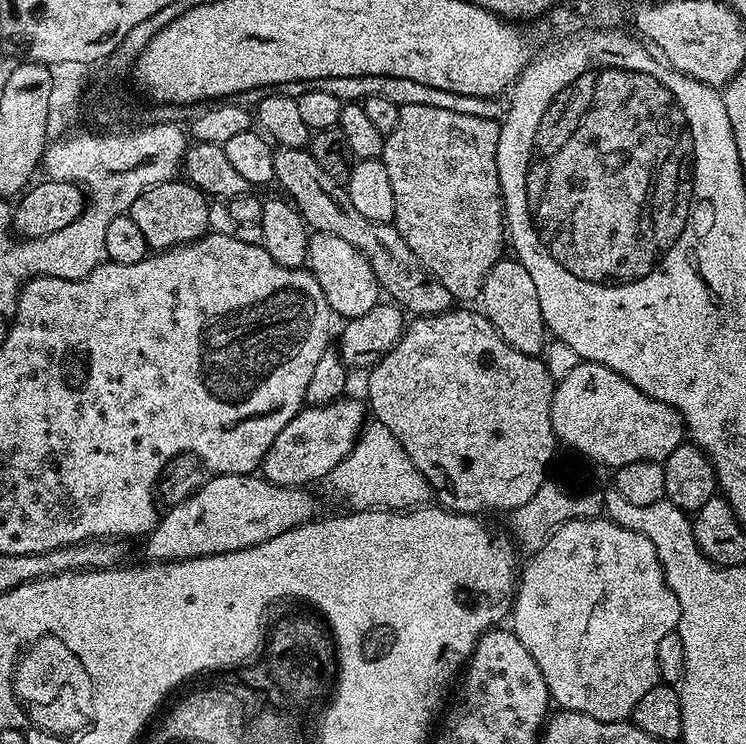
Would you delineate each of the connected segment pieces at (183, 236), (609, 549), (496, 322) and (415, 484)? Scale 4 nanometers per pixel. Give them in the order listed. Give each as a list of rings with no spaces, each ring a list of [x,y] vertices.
[[[177,178],[162,182],[154,188],[147,188],[141,196],[134,198],[130,214],[134,218],[135,224],[142,226],[142,234],[146,237],[149,249],[167,250],[173,246],[189,244],[205,235],[206,229],[209,227],[209,225],[207,226],[208,204],[210,204],[209,197],[205,196],[200,189],[188,183],[187,179]]]
[[[581,518],[568,520],[562,526],[558,526],[550,534],[550,538],[538,551],[527,557],[528,565],[523,565],[518,576],[518,589],[516,598],[510,613],[510,630],[526,646],[530,658],[542,670],[542,678],[546,678],[548,695],[553,701],[560,703],[559,707],[566,712],[581,712],[590,714],[590,718],[598,718],[602,722],[614,722],[615,720],[627,721],[632,715],[634,706],[642,702],[645,694],[655,684],[661,683],[658,674],[658,642],[666,638],[666,634],[677,631],[680,626],[680,607],[678,598],[674,598],[674,590],[664,577],[664,567],[658,558],[658,550],[654,550],[654,542],[634,530],[626,530],[626,526],[618,526],[607,518]]]
[[[502,258],[486,274],[478,301],[486,319],[502,334],[502,338],[514,350],[527,356],[540,356],[544,348],[546,329],[542,318],[542,305],[538,302],[538,289],[535,288],[526,266],[517,258]]]
[[[375,422],[369,423],[360,433],[360,439],[352,447],[350,455],[342,458],[338,466],[334,466],[334,470],[326,478],[326,484],[329,484],[352,510],[407,510],[427,505],[434,496],[432,487],[416,469],[414,462],[410,462],[398,438],[394,438],[394,434],[386,430],[386,426]]]

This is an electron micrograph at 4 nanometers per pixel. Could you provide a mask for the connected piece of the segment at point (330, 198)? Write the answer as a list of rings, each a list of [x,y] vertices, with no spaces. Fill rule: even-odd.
[[[277,147],[274,151],[274,174],[275,183],[284,187],[283,195],[296,205],[301,218],[312,232],[325,232],[343,238],[367,258],[378,278],[381,293],[387,299],[389,296],[392,299],[389,301],[395,307],[413,317],[442,314],[453,307],[450,290],[446,290],[446,286],[442,286],[442,282],[438,282],[438,278],[434,278],[426,266],[422,266],[418,254],[406,246],[406,238],[398,234],[396,227],[382,222],[370,222],[370,218],[364,217],[354,202],[350,202],[347,187],[330,178],[318,166],[308,148]]]

